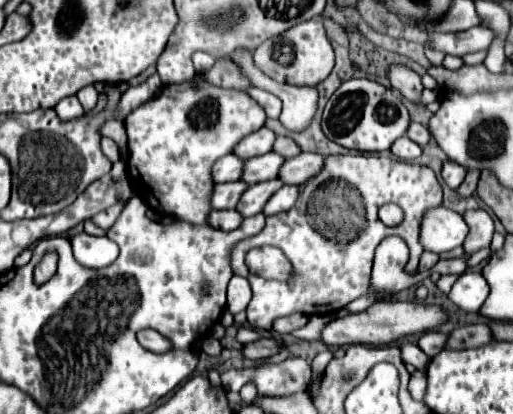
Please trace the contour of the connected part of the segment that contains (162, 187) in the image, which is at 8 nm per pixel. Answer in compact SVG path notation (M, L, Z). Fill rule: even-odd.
M199 74L189 82L163 86L155 100L141 104L125 118L125 128L129 136L129 176L133 182L133 192L149 204L153 212L163 212L177 216L191 224L205 224L205 218L213 210L209 196L213 190L211 166L217 158L231 154L235 144L247 134L259 130L265 124L265 110L245 94L245 90L227 90L209 84Z

